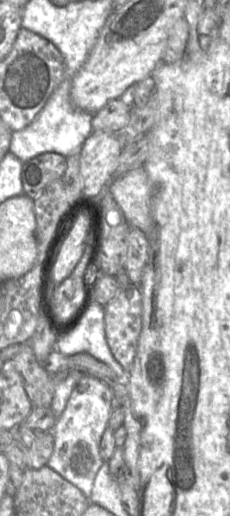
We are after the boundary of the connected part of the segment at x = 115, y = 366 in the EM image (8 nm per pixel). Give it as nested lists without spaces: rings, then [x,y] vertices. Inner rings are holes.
[[[93,301],[78,326],[54,344],[54,350],[66,357],[88,353],[108,365],[116,375],[128,380],[127,372],[115,359],[109,347],[105,330],[105,308]]]

